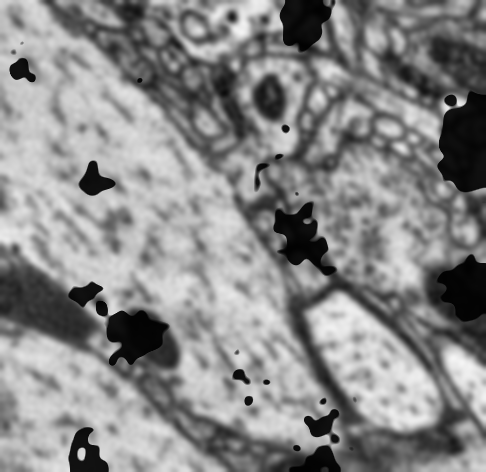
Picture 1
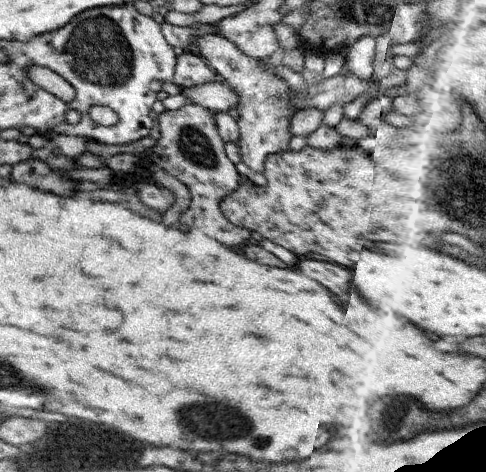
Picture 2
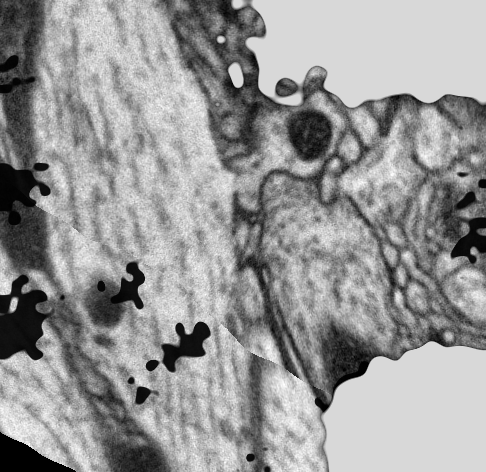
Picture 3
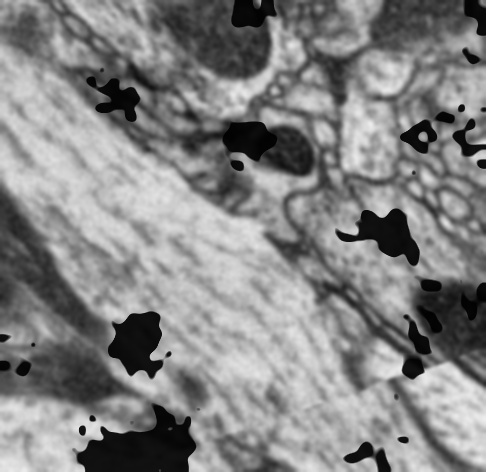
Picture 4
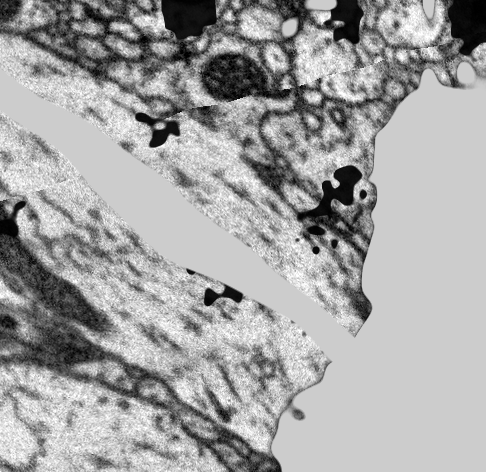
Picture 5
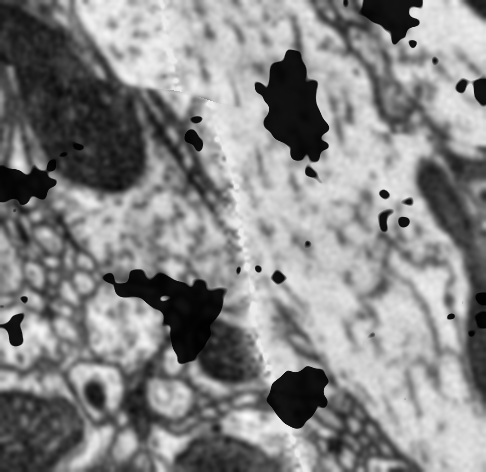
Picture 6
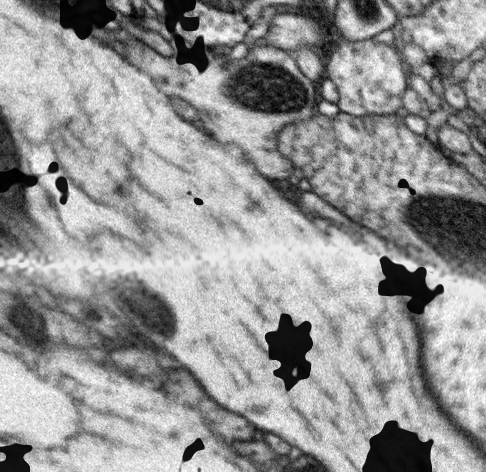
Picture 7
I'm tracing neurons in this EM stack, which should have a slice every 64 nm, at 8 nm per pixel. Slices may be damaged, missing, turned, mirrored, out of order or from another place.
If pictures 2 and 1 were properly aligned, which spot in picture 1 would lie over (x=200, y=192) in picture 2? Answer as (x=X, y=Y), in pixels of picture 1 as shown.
(x=249, y=140)

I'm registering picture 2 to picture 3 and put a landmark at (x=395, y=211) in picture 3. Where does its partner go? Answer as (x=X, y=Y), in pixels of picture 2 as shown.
(x=291, y=109)

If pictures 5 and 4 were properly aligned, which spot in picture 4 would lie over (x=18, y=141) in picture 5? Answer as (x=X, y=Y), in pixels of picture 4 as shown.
(x=73, y=172)

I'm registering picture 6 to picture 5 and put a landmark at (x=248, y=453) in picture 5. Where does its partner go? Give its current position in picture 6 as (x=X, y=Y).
(x=314, y=0)

